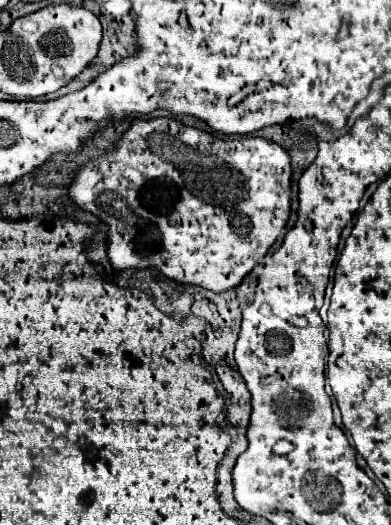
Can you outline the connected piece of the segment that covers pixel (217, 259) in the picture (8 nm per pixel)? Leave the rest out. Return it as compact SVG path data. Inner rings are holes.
M139 118L123 134L123 140L119 140L117 150L109 154L109 158L95 158L75 174L69 196L79 208L97 214L109 224L107 254L113 268L155 266L161 274L181 284L197 284L213 292L225 292L237 286L265 258L285 228L291 210L291 174L289 154L267 138L223 140L199 128L183 126L173 118ZM103 192L119 194L137 224L117 218L101 206L99 196Z

